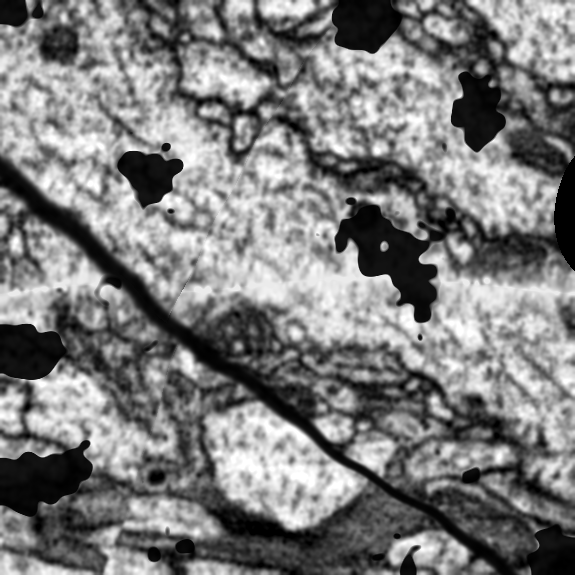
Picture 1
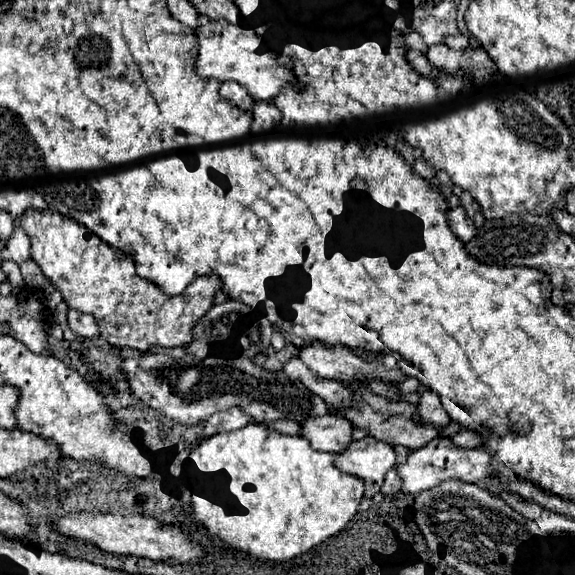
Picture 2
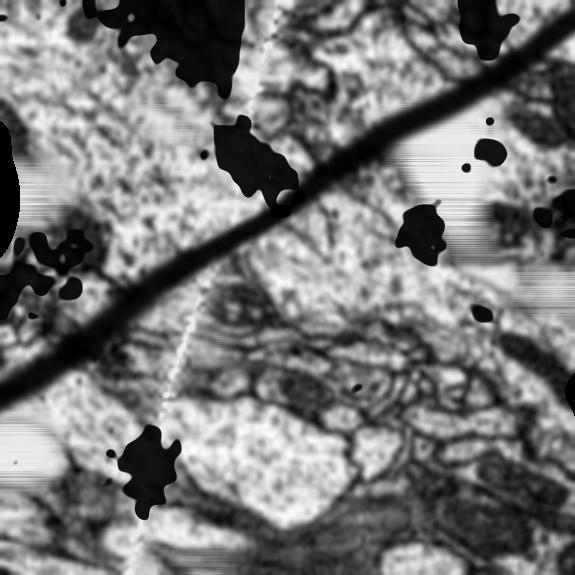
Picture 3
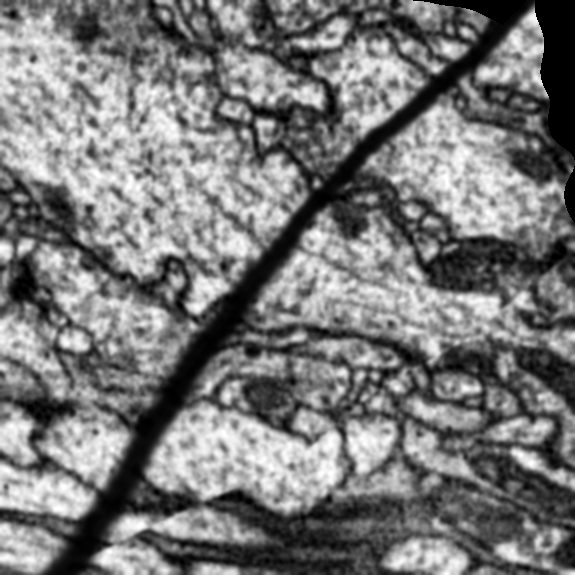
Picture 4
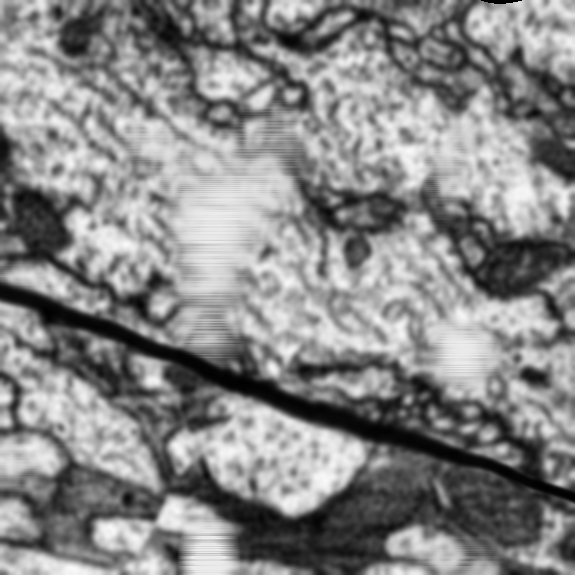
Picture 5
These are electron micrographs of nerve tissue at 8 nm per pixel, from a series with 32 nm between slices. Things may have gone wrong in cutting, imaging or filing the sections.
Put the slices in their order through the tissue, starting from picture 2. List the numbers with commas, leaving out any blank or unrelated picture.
2, 1, 5, 3, 4

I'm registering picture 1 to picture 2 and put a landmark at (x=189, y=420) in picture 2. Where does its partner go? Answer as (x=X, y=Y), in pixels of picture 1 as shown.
(x=211, y=390)

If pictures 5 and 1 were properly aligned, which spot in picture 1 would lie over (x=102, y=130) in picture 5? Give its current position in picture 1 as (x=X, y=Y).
(x=88, y=134)

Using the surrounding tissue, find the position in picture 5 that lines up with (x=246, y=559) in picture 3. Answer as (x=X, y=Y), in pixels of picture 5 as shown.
(x=257, y=545)

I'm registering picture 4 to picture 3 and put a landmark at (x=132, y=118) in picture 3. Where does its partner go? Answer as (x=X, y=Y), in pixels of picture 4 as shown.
(x=133, y=120)

